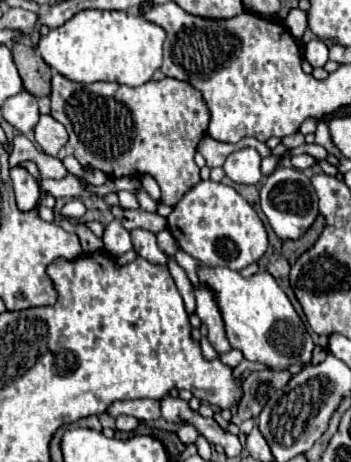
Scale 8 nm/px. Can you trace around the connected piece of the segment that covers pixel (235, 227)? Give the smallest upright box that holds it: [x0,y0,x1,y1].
[167,181,267,271]

